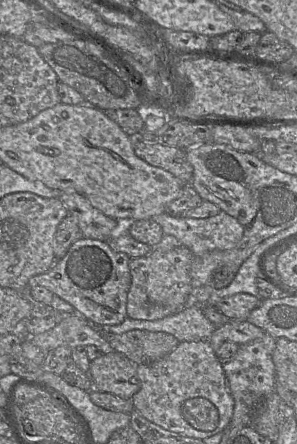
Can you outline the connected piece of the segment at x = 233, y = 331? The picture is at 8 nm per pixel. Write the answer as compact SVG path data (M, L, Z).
M228 320L225 324L216 327L209 338L210 344L217 354L217 350L225 341L243 345L262 338L265 331L246 321Z

